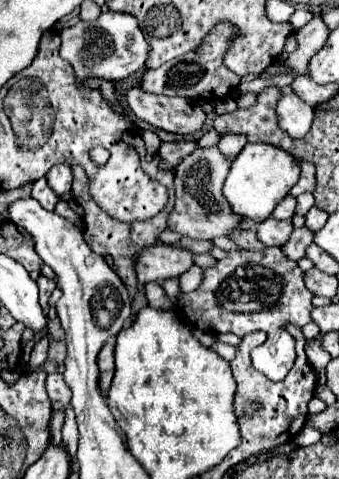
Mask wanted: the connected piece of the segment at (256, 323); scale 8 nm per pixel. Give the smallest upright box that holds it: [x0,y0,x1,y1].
[177,247,313,337]

